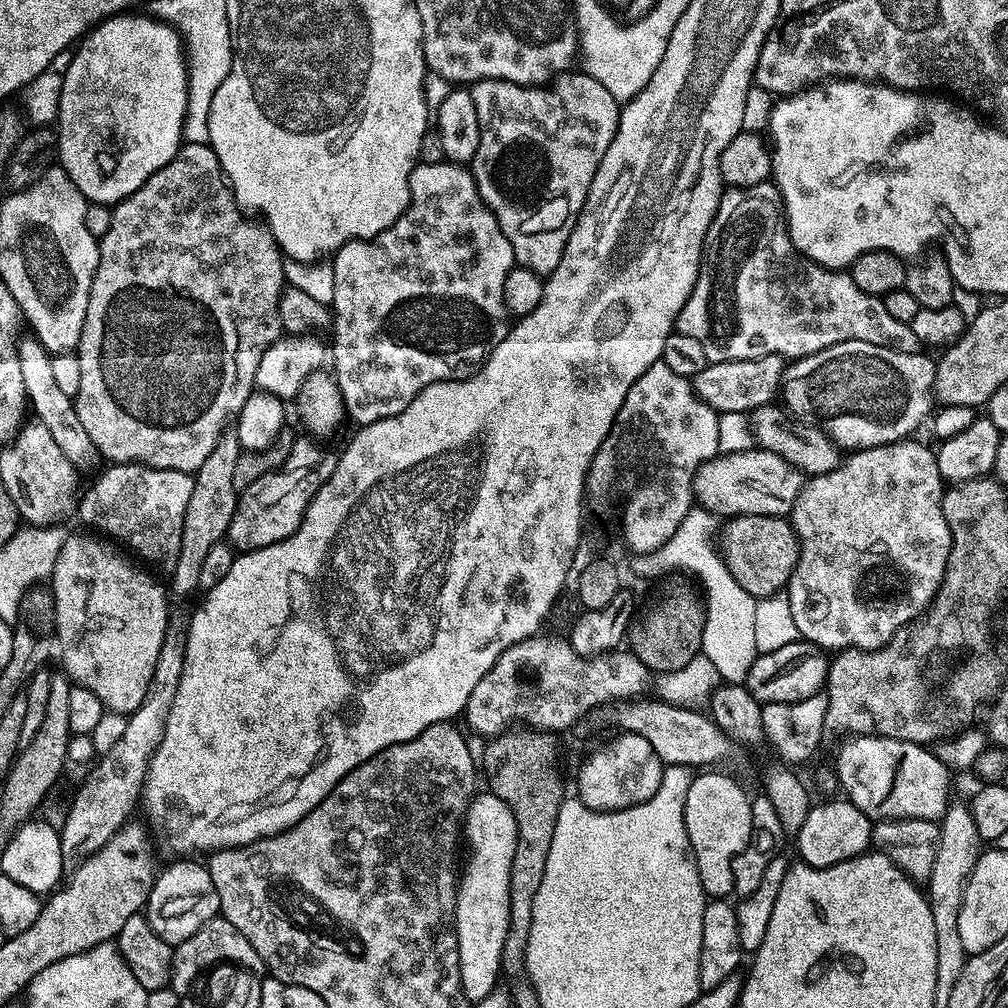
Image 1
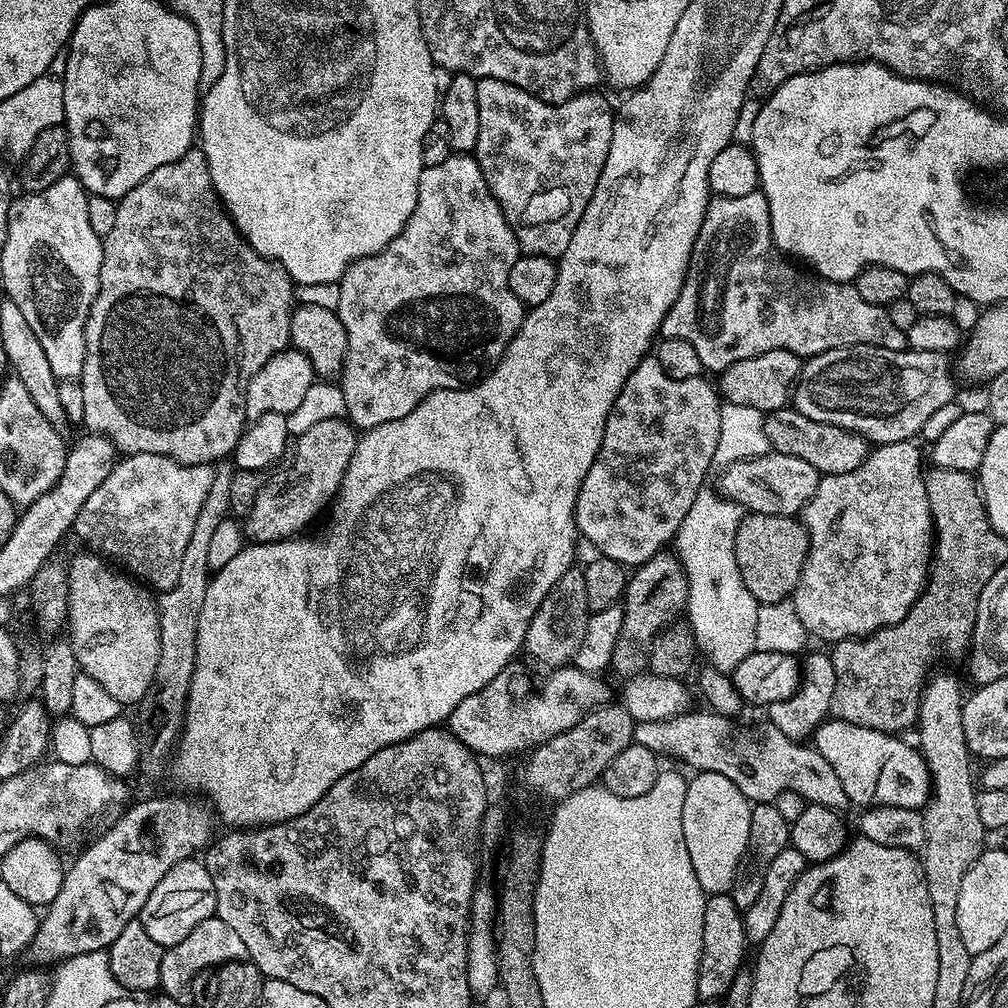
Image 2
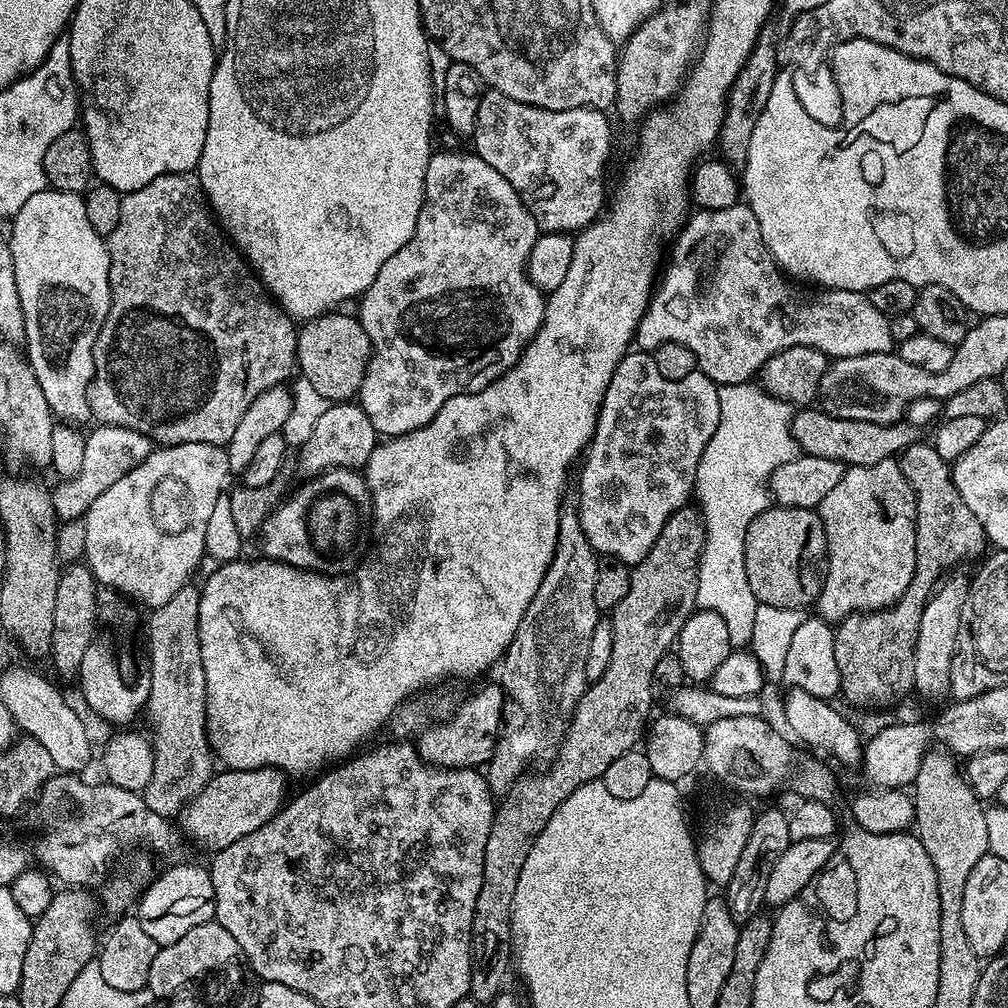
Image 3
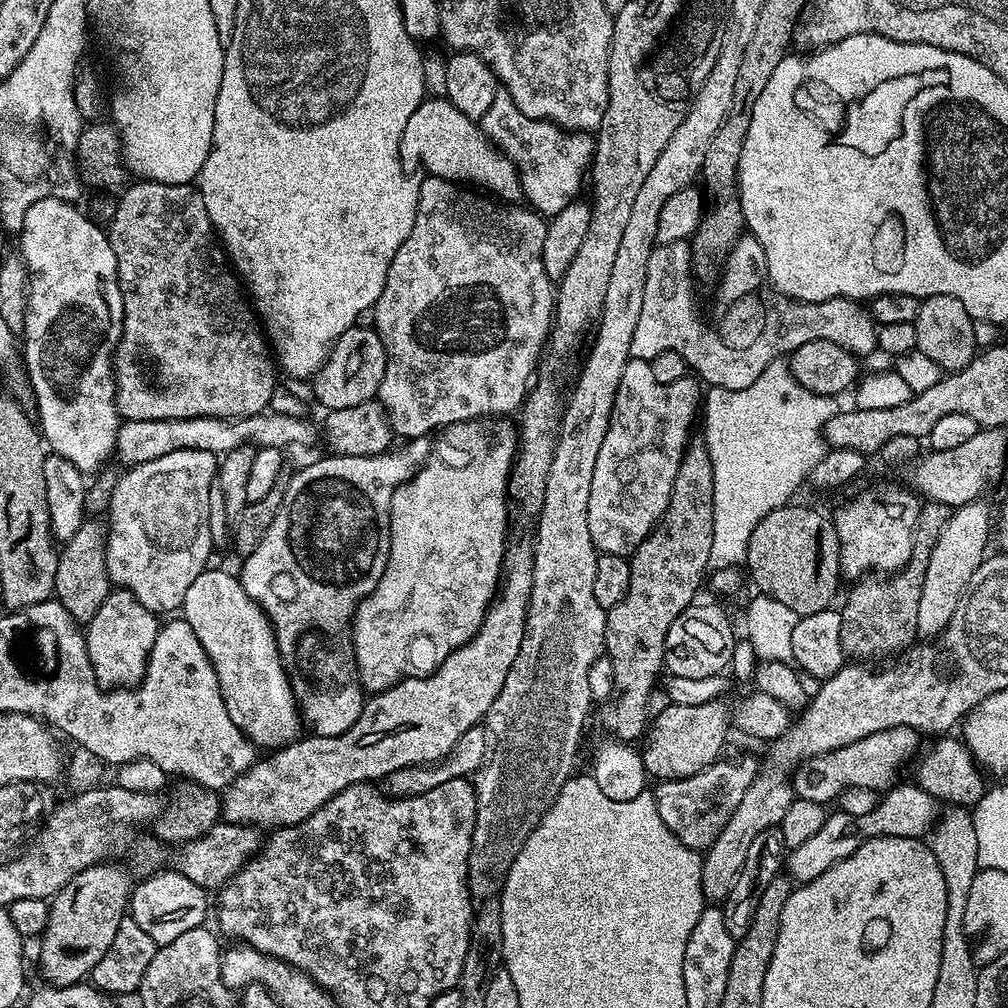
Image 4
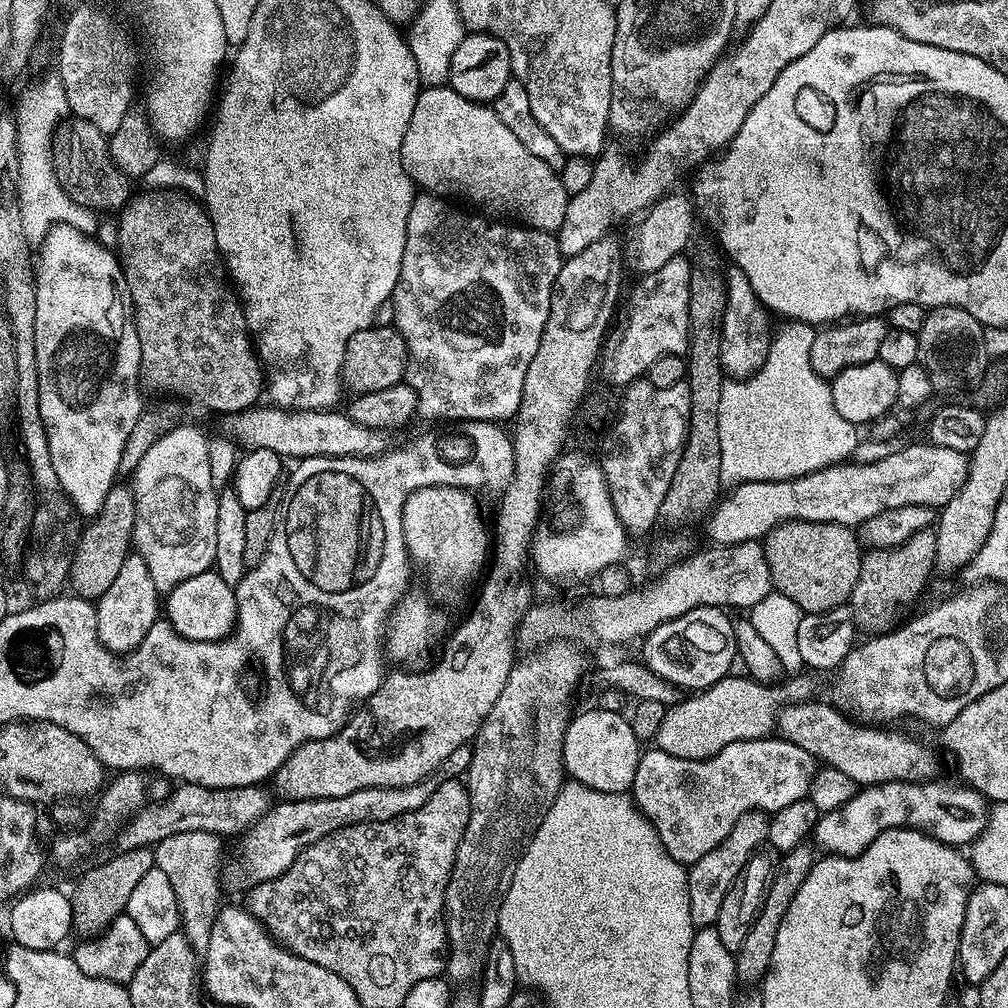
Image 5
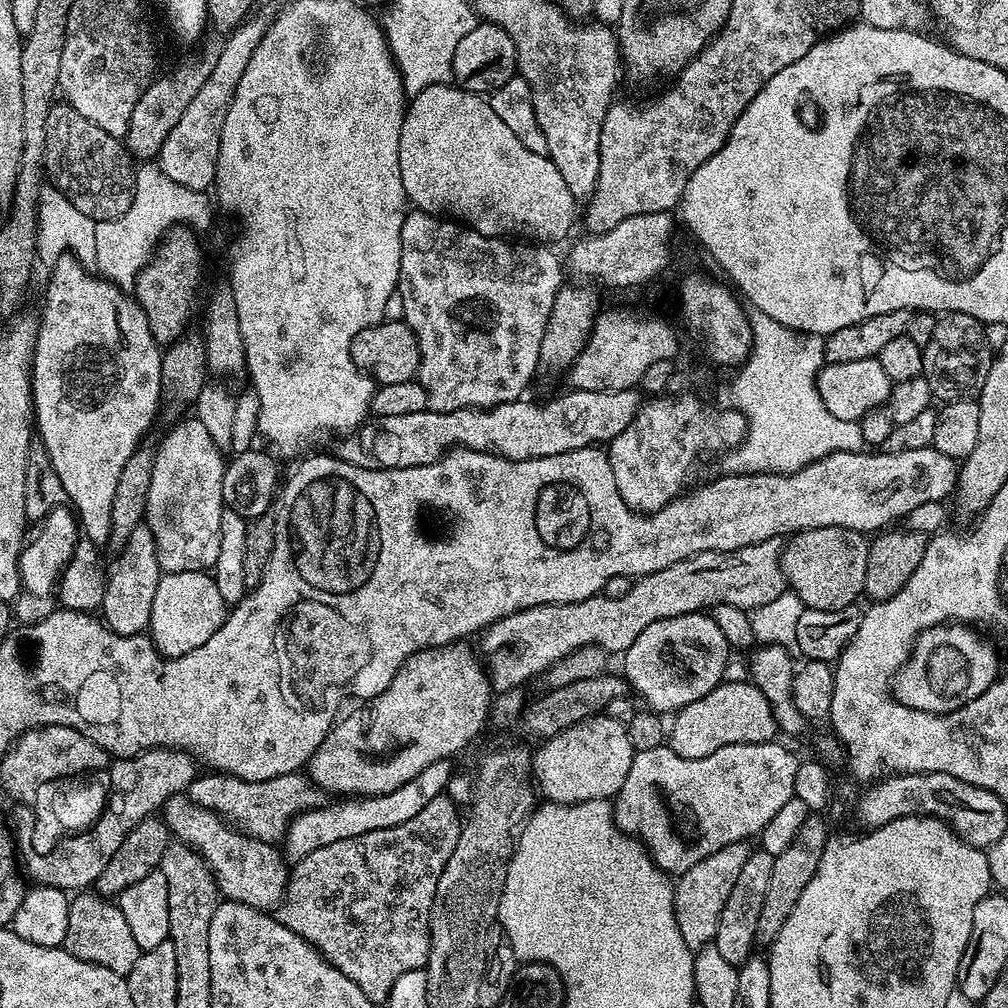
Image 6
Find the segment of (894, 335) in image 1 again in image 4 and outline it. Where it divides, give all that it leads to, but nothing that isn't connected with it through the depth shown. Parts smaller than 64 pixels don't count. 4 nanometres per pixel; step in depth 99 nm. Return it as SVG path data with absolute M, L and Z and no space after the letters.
M678 240L669 244L657 244L650 254L650 266L646 266L646 295L642 297L642 314L638 317L637 328L634 329L634 339L630 341L630 354L633 360L649 361L663 352L677 352L682 354L689 369L705 385L726 390L746 390L746 386L750 386L750 382L754 382L754 378L758 378L758 374L762 374L762 370L766 370L770 362L787 357L794 350L798 350L802 342L834 342L844 350L850 350L857 358L865 358L864 356L877 351L876 321L861 301L847 298L830 298L826 302L797 300L795 304L780 304L780 312L776 312L776 304L768 304L772 312L764 312L764 316L768 316L768 320L780 320L780 332L764 332L764 336L760 336L760 340L752 344L752 348L748 348L748 344L742 344L740 348L729 342L720 344L718 331L707 332L700 325L700 316L696 313L696 296L692 293L692 288L694 289L694 277L689 241Z

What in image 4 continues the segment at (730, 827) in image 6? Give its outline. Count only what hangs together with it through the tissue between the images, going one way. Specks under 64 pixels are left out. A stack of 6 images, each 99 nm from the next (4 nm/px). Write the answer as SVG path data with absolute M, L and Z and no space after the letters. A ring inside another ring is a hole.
M898 726L875 732L858 742L850 742L838 750L830 750L821 756L811 756L809 760L796 765L790 777L793 793L801 800L818 802L825 806L831 805L831 800L833 803L847 788L854 786L874 790L877 794L883 793L897 783L896 775L899 774L900 767L917 755L921 747L920 739L921 733L915 728ZM744 756L741 760L726 760L720 758L715 764L700 773L689 777L679 777L676 780L663 780L656 784L654 795L658 814L662 814L662 822L682 842L682 846L697 850L707 850L718 838L718 834L730 822L730 814L742 802L742 794L754 782L758 773L758 760L752 756Z

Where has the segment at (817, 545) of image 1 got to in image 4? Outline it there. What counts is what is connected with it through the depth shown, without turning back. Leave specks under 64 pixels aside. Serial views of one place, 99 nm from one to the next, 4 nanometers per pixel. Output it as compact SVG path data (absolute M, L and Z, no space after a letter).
M884 484L881 488L868 488L860 492L849 504L844 504L834 515L838 546L840 547L840 571L849 581L855 582L869 574L899 572L910 558L912 535L916 532L916 520L920 516L922 500L915 491L896 484Z

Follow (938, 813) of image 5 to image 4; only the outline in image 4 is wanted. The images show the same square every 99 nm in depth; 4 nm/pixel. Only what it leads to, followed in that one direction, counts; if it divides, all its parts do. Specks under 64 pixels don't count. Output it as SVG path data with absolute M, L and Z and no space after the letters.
M903 782L887 789L879 797L877 806L870 814L851 816L839 810L825 815L822 830L814 834L802 846L791 849L786 856L786 872L797 885L808 884L818 874L826 874L830 866L850 858L868 840L879 836L901 836L902 838L924 838L931 833L938 819L938 801L926 790L916 787L915 783Z

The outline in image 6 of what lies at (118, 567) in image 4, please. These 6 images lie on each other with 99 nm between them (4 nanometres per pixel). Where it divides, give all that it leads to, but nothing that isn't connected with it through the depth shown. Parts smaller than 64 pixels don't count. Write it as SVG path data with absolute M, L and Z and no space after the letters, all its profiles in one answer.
M195 418L181 419L156 448L154 470L150 474L150 494L146 498L144 520L154 534L156 553L161 569L170 572L202 572L211 569L218 558L218 542L222 530L222 514L226 507L222 494L222 478L226 456L210 438L210 430Z

